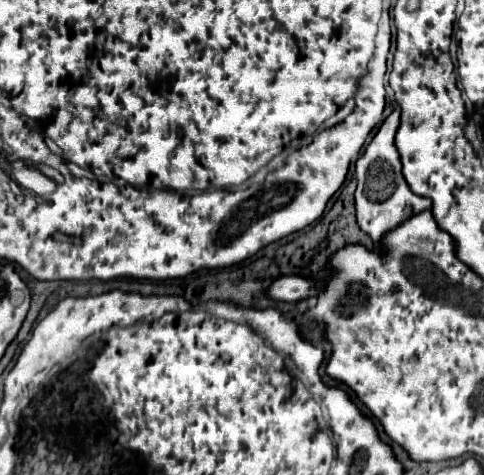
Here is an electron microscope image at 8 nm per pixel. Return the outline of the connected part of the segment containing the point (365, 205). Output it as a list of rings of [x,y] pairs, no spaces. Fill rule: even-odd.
[[[394,108],[392,114],[378,128],[372,142],[364,148],[364,152],[356,160],[356,178],[358,178],[358,188],[354,194],[356,218],[358,218],[360,228],[364,232],[368,232],[376,244],[394,226],[408,220],[412,214],[418,214],[432,206],[432,202],[428,198],[416,196],[402,176],[400,156],[398,156],[398,150],[394,148],[394,134],[396,134],[398,126],[400,126],[400,108]]]

